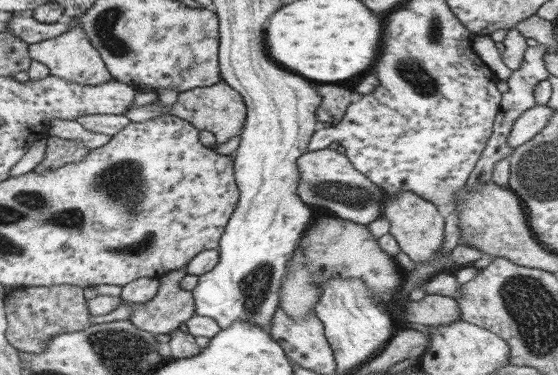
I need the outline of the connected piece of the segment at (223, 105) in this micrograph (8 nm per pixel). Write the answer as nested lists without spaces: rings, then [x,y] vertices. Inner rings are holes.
[[[218,80],[216,84],[204,87],[196,87],[177,94],[176,101],[168,107],[160,107],[153,103],[153,100],[146,104],[136,107],[128,107],[123,115],[129,122],[146,122],[150,118],[156,118],[160,115],[172,115],[182,120],[192,123],[192,126],[198,130],[208,130],[212,132],[215,138],[215,144],[220,145],[234,136],[239,136],[245,122],[246,108],[242,97],[230,88],[226,83]]]

